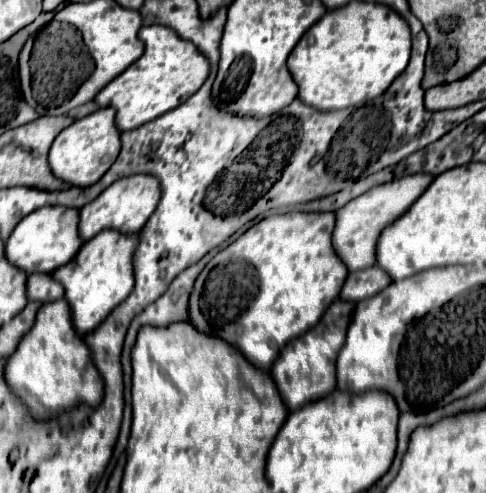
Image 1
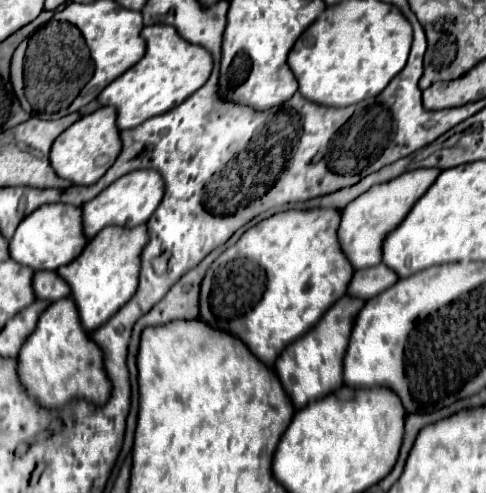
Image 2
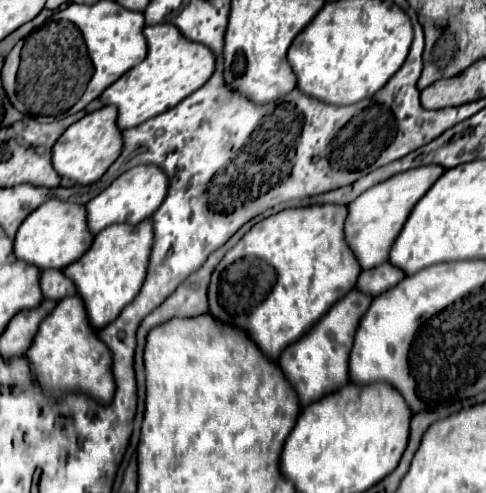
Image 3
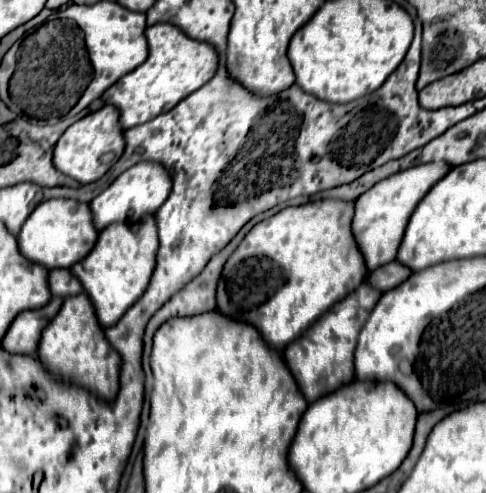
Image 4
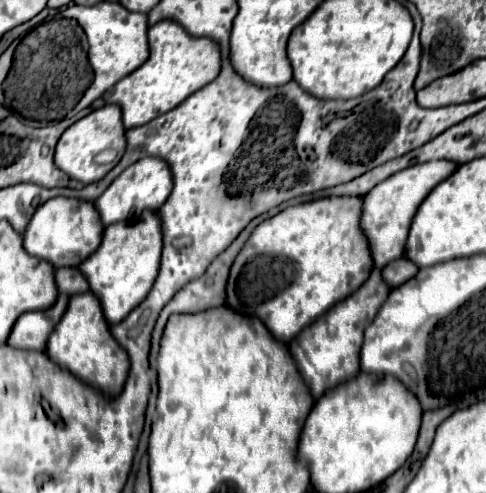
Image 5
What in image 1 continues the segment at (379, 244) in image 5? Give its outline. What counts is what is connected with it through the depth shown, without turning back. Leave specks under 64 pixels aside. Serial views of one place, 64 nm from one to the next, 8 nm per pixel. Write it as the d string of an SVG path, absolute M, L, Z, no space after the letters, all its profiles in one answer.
M424 172L402 176L400 180L392 180L388 184L370 188L362 196L350 200L344 208L336 212L336 228L334 228L334 250L342 258L342 262L348 266L350 272L370 268L376 264L376 242L382 234L382 230L398 220L430 186L434 176L428 176Z

